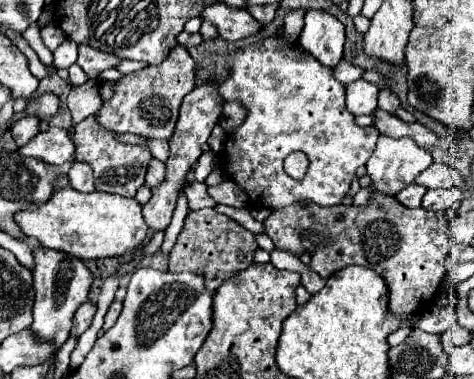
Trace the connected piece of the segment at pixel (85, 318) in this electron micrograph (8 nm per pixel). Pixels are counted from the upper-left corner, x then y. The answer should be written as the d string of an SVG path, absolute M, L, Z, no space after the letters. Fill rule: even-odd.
M85 302L85 304L81 304L79 308L77 308L77 312L75 312L75 316L73 316L73 334L75 336L81 336L87 328L89 328L89 324L91 324L91 320L93 320L93 314L95 314L95 304L93 302Z

